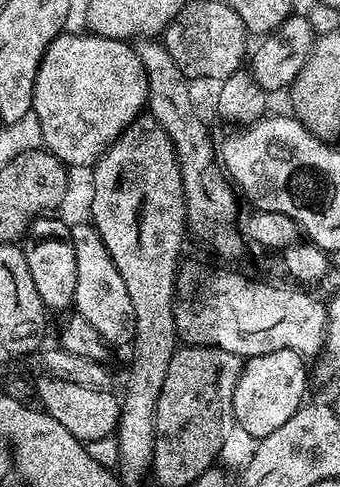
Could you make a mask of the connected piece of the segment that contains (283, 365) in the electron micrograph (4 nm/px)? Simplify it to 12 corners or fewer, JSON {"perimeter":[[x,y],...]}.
{"perimeter":[[293,350],[247,359],[235,429],[259,440],[305,405],[309,363]]}

